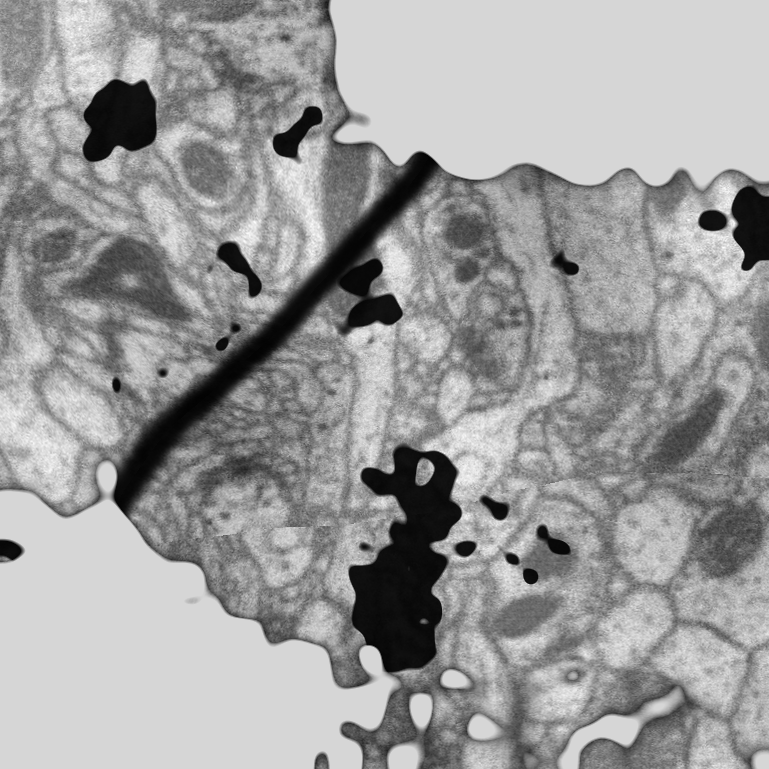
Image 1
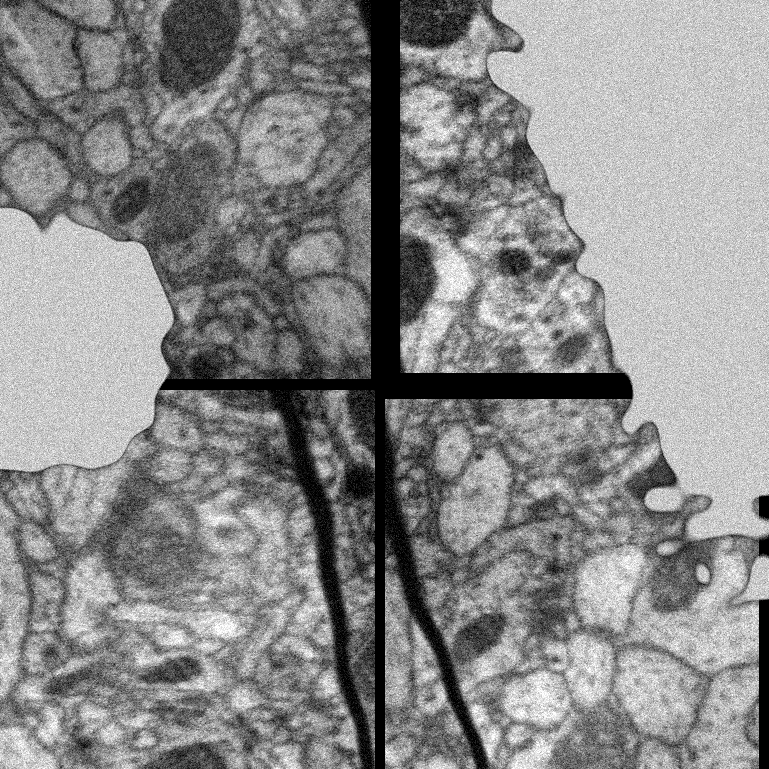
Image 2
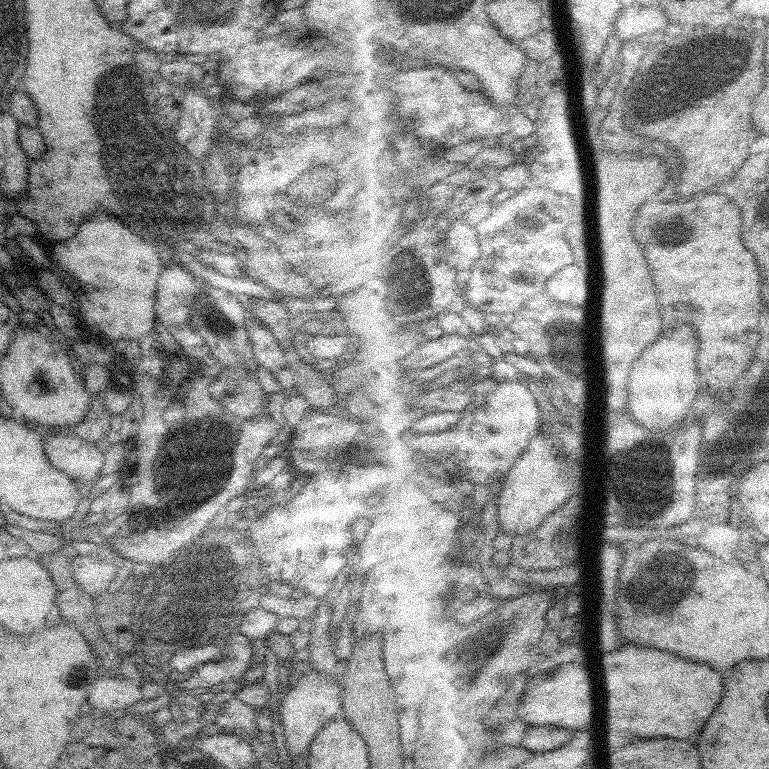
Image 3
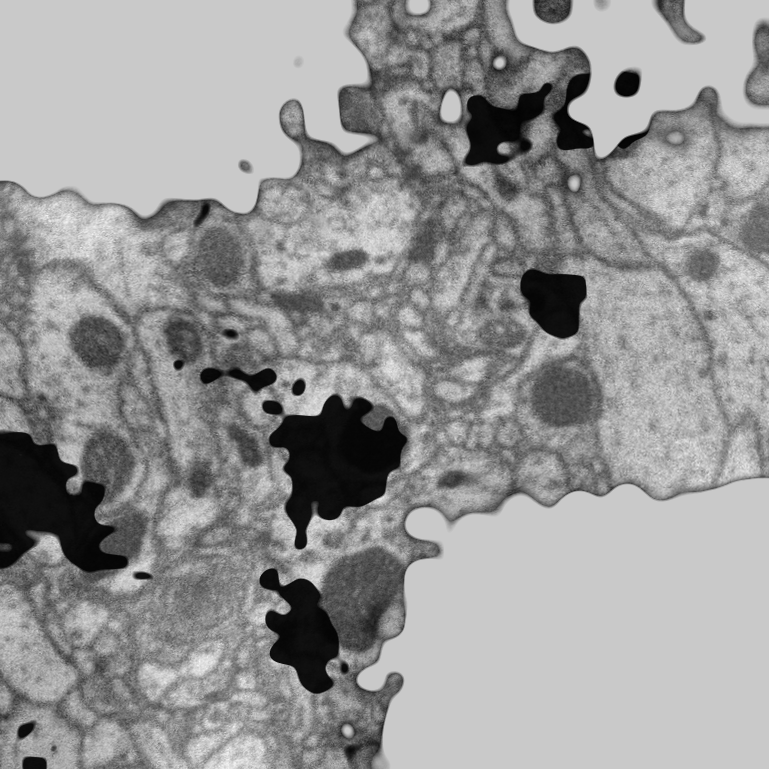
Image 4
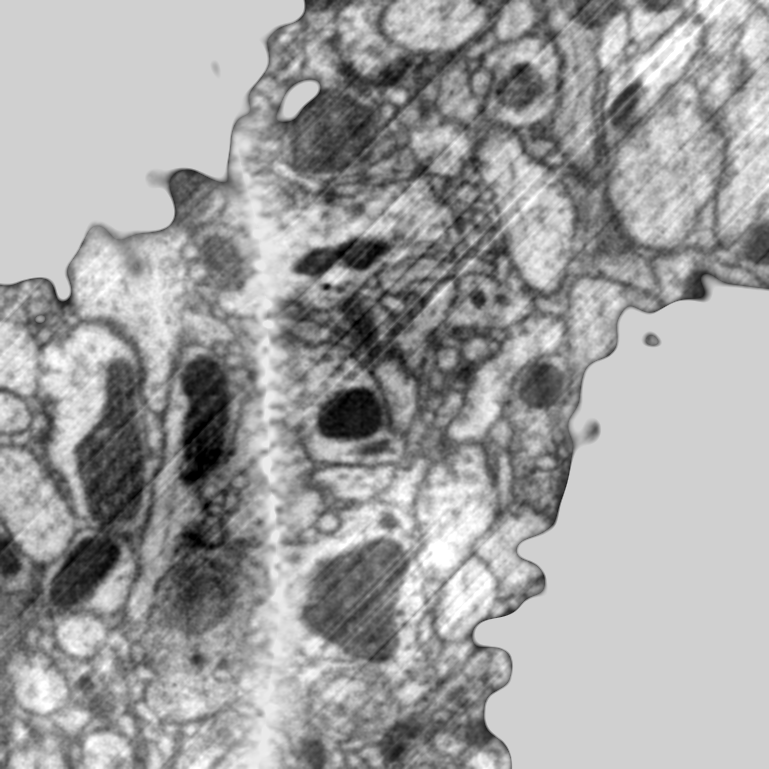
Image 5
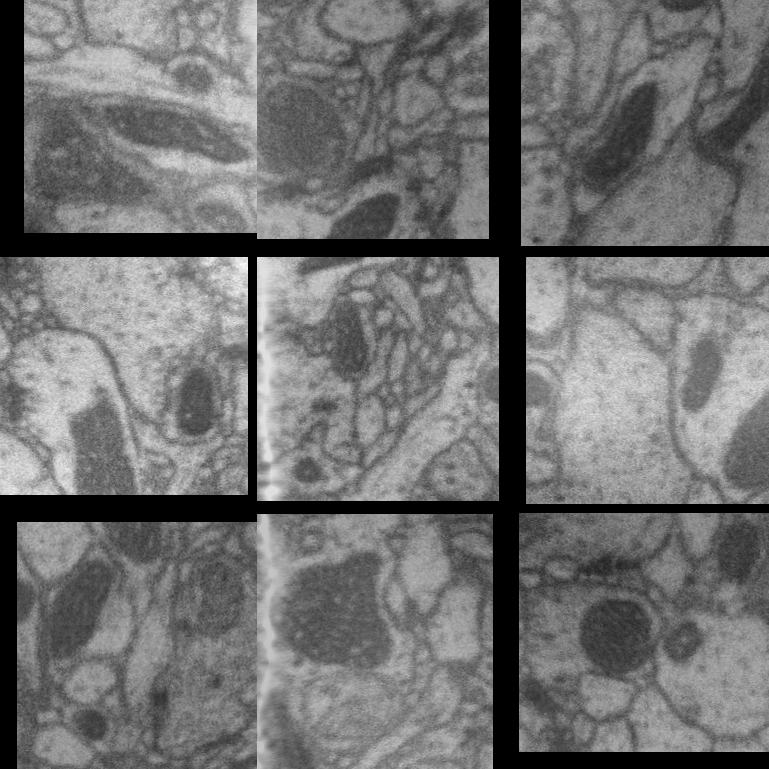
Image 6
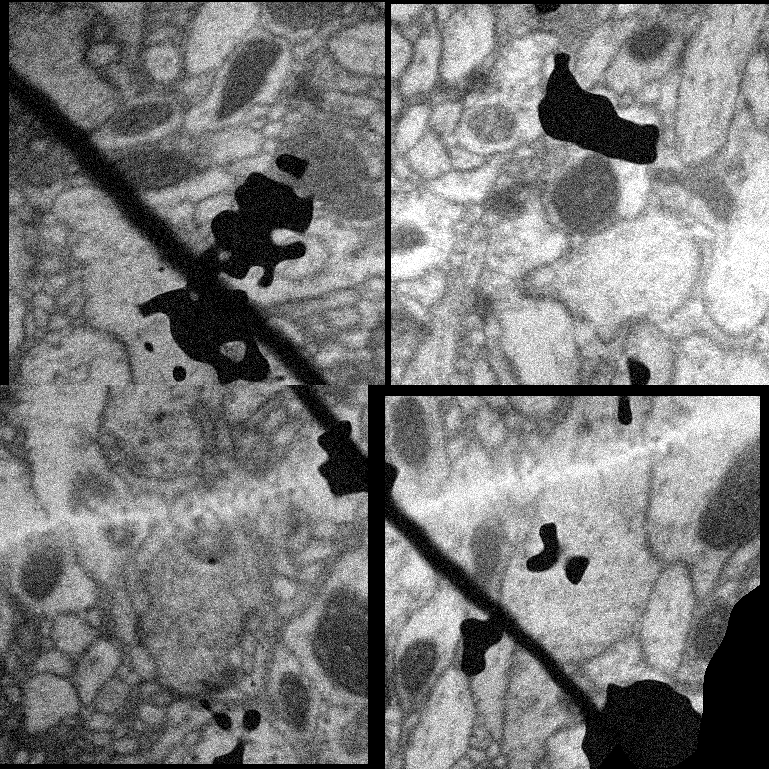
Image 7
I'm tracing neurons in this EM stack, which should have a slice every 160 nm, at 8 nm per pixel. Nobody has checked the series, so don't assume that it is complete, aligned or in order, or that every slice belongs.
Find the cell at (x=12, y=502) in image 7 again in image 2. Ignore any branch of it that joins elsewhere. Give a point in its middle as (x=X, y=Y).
(x=40, y=47)

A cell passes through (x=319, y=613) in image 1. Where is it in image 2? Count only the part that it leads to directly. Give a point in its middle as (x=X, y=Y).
(x=319, y=251)

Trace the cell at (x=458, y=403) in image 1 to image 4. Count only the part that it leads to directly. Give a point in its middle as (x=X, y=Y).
(x=457, y=500)

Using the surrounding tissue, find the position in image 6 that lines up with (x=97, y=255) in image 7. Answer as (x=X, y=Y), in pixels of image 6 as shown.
(x=66, y=276)

